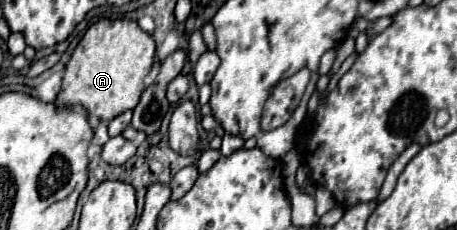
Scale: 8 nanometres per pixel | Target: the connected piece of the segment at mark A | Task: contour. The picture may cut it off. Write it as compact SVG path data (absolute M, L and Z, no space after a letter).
M99 19L75 47L57 95L57 105L81 105L99 121L111 121L127 109L135 109L145 89L143 79L151 71L155 57L153 37L133 19Z

